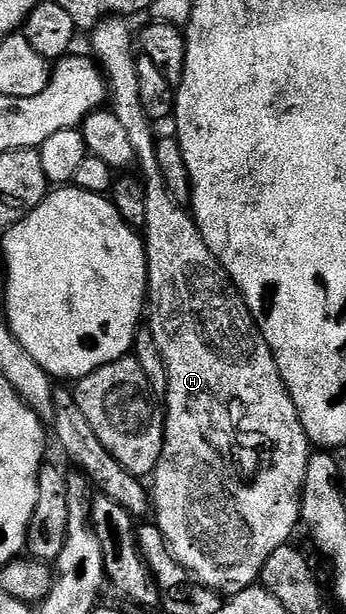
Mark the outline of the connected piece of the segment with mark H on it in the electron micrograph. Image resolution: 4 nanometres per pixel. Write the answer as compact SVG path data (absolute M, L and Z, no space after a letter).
M109 17L104 19L100 22L97 27L92 28L90 32L90 38L92 38L92 51L91 54L94 56L95 62L98 64L103 76L104 82L106 84L106 99L107 102L110 104L110 110L112 111L114 117L118 119L118 122L122 129L126 131L126 136L130 139L130 145L134 145L134 153L136 154L136 163L138 164L138 168L140 167L139 174L142 176L143 184L144 184L144 192L146 193L146 221L144 222L144 226L142 228L142 235L143 238L146 240L144 244L144 251L148 255L148 297L146 300L146 327L147 330L151 331L152 336L154 337L154 345L158 345L158 353L162 353L162 361L166 365L166 373L168 374L168 393L167 395L163 396L162 399L162 414L164 417L164 444L162 445L162 457L158 461L158 465L156 466L154 474L151 476L150 479L150 499L151 502L154 504L154 515L156 511L156 516L154 516L154 522L157 527L162 529L162 533L166 537L166 541L168 542L168 547L174 553L174 557L180 564L184 566L184 568L192 574L192 576L197 579L198 581L202 581L208 586L210 589L214 589L215 591L220 592L221 596L224 597L231 597L236 595L242 589L246 589L247 587L253 586L260 578L260 570L262 569L262 565L266 565L266 557L270 557L270 553L274 553L274 549L278 549L279 547L285 546L289 542L288 539L291 537L292 534L296 531L296 526L299 528L302 523L302 496L304 494L304 478L306 477L306 469L308 468L308 461L310 458L310 444L308 438L306 437L306 433L302 429L302 421L298 417L298 409L294 405L294 401L288 395L288 390L286 389L286 385L282 381L282 377L280 376L280 370L278 369L278 365L274 361L274 353L270 349L270 345L266 345L266 341L262 337L262 333L258 329L258 325L254 321L254 317L250 313L250 309L244 303L244 298L240 295L240 291L237 289L235 285L232 283L231 277L224 271L224 266L218 262L218 260L214 257L214 253L210 253L210 249L206 245L206 241L200 236L200 231L196 227L196 221L192 218L191 214L181 204L175 203L174 200L170 197L170 193L166 189L166 181L162 181L162 173L158 169L158 157L156 156L156 141L158 138L157 132L152 132L152 127L154 127L153 120L150 120L146 117L146 113L142 109L142 99L138 97L138 73L136 72L136 60L137 56L135 54L132 55L132 47L134 51L134 31L132 35L132 31L130 28L127 27L125 20L120 17Z

